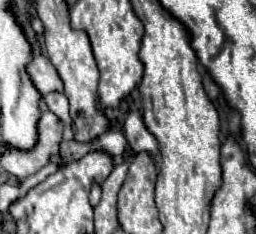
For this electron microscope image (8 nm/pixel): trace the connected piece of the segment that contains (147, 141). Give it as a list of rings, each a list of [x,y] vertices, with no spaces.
[[[139,112],[127,114],[123,130],[125,130],[125,138],[127,138],[127,142],[129,142],[129,146],[131,146],[131,150],[135,154],[147,152],[147,154],[151,154],[151,158],[157,158],[159,148],[157,148],[155,136],[147,130],[147,126],[145,126],[145,122],[143,122]]]

